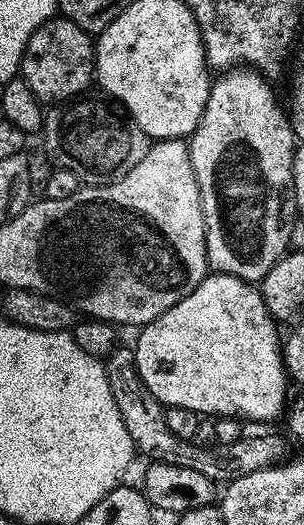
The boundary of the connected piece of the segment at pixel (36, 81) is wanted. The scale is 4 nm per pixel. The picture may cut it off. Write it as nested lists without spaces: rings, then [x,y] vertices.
[[[46,20],[29,38],[19,64],[21,78],[44,105],[58,105],[82,97],[95,80],[95,46],[92,33],[81,30],[71,20]]]

